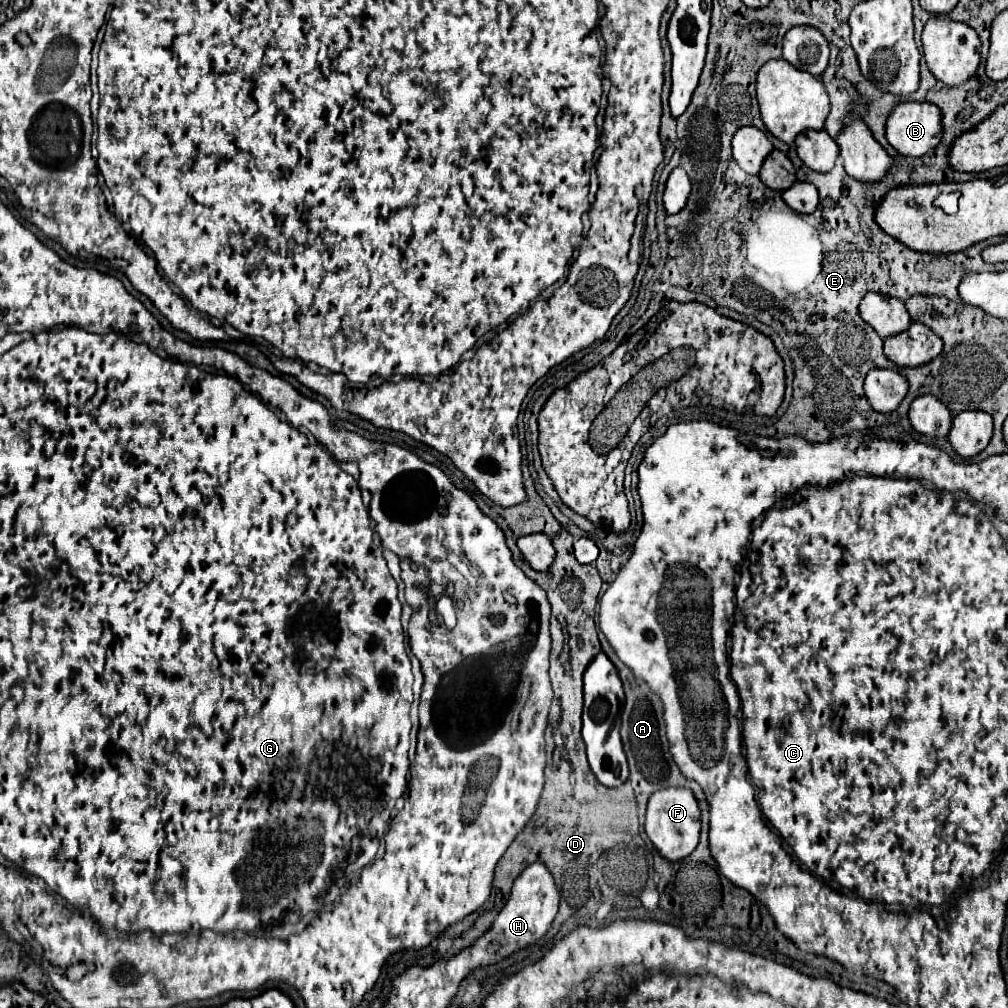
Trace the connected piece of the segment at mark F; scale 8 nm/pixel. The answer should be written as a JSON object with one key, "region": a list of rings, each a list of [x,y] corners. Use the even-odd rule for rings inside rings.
{"region":[[[670,787],[666,791],[656,791],[650,797],[646,811],[646,835],[664,859],[680,861],[688,857],[698,847],[700,837],[700,807],[694,793],[686,787]]]}

